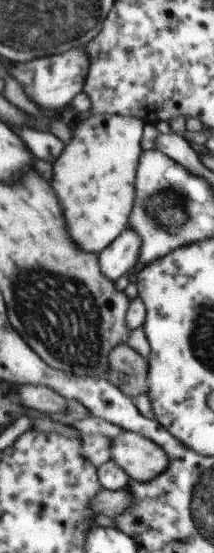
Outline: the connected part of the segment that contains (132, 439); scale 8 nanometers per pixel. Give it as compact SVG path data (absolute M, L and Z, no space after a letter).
M124 431L111 439L110 453L112 460L126 472L130 480L147 482L158 477L167 468L167 455L151 439L133 431Z

